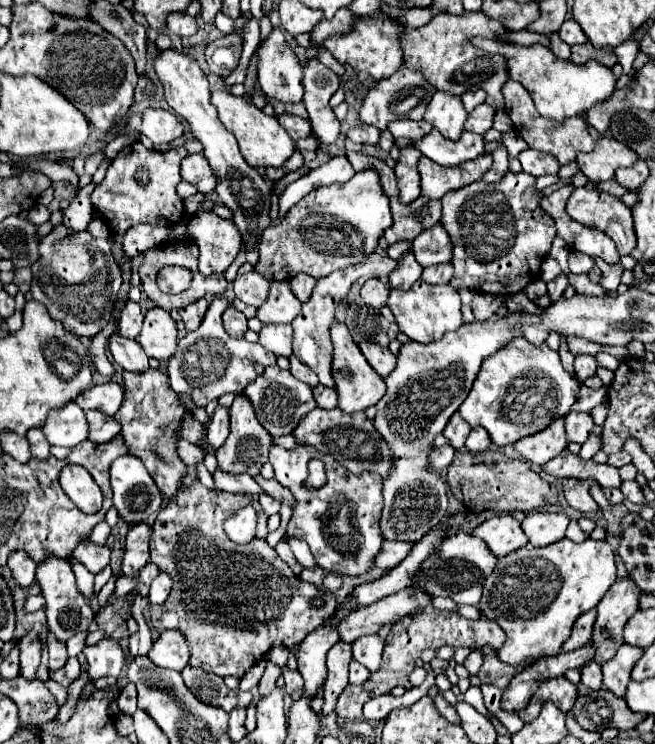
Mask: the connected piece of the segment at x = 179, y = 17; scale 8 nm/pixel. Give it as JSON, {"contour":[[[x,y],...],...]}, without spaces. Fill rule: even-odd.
{"contour":[[[171,12],[167,16],[167,30],[171,34],[185,38],[185,36],[193,36],[199,30],[199,26],[197,26],[197,20],[193,16],[183,14],[183,12]]]}

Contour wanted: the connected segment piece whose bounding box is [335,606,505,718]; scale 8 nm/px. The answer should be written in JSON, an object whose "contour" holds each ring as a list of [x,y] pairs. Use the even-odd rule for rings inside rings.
{"contour":[[[429,606],[425,610],[419,610],[411,616],[405,616],[405,618],[401,618],[399,622],[395,622],[391,626],[391,632],[385,640],[385,650],[383,650],[383,660],[381,660],[379,670],[373,672],[365,684],[359,684],[359,686],[349,684],[345,688],[345,692],[339,696],[335,714],[343,716],[343,718],[361,718],[363,716],[361,710],[363,710],[363,704],[367,700],[371,700],[375,696],[381,696],[381,694],[389,694],[391,688],[395,688],[395,686],[405,686],[407,688],[407,684],[409,684],[407,678],[413,672],[415,662],[421,656],[421,652],[427,650],[427,648],[437,650],[441,646],[453,646],[453,648],[465,646],[465,648],[475,650],[475,648],[481,648],[481,646],[497,648],[501,642],[505,642],[505,632],[494,620],[486,618],[479,620],[467,619],[459,616],[453,610],[437,610],[433,606]]]}

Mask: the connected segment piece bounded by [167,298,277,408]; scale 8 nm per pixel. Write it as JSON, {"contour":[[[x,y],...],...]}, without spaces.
{"contour":[[[215,298],[201,322],[201,326],[195,332],[189,332],[185,338],[177,342],[177,352],[169,360],[167,376],[169,384],[177,392],[187,392],[193,396],[195,404],[199,408],[205,408],[211,400],[221,398],[227,392],[241,392],[249,382],[257,378],[253,370],[253,362],[261,362],[263,366],[275,364],[275,354],[269,354],[269,350],[261,348],[259,344],[251,344],[247,340],[231,338],[221,322],[221,314],[227,308],[227,300]]]}

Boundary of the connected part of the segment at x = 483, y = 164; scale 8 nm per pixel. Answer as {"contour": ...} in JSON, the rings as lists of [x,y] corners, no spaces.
{"contour":[[[483,154],[481,158],[463,162],[461,166],[445,168],[429,158],[419,160],[419,174],[421,174],[421,194],[427,198],[443,198],[451,190],[459,190],[475,180],[479,180],[491,168],[491,156]]]}

